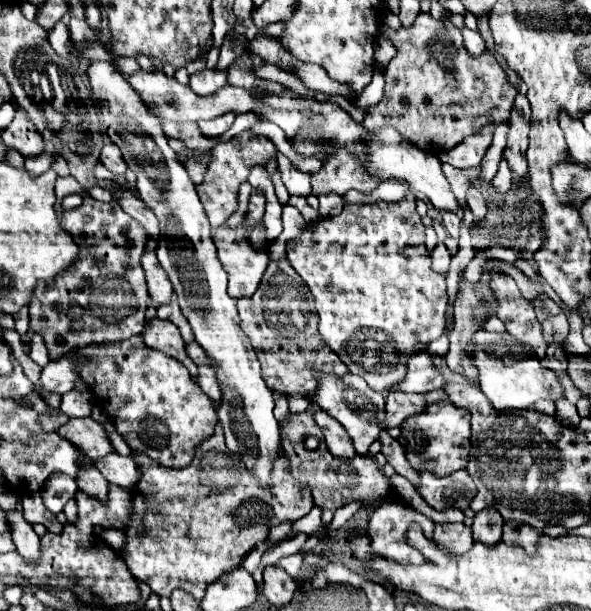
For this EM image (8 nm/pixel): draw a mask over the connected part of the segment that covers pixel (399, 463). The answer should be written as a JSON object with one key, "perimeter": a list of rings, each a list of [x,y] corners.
{"perimeter":[[[386,437],[386,439],[382,439],[382,447],[386,449],[388,463],[396,469],[396,473],[398,473],[398,475],[402,475],[402,477],[406,477],[408,481],[412,481],[412,483],[416,485],[416,483],[418,483],[418,473],[416,473],[416,469],[408,463],[404,447],[402,447],[398,441],[388,439],[388,437]]]}

